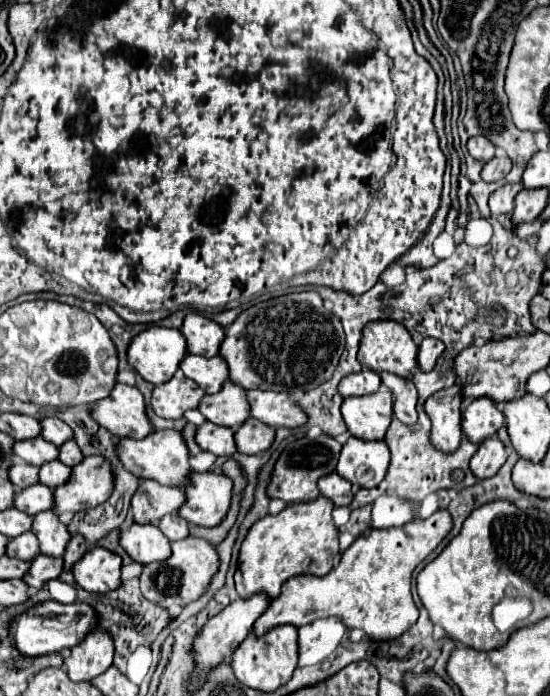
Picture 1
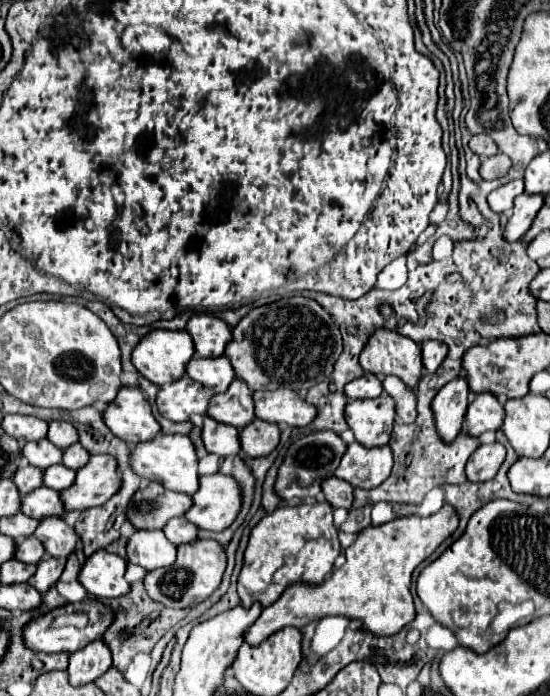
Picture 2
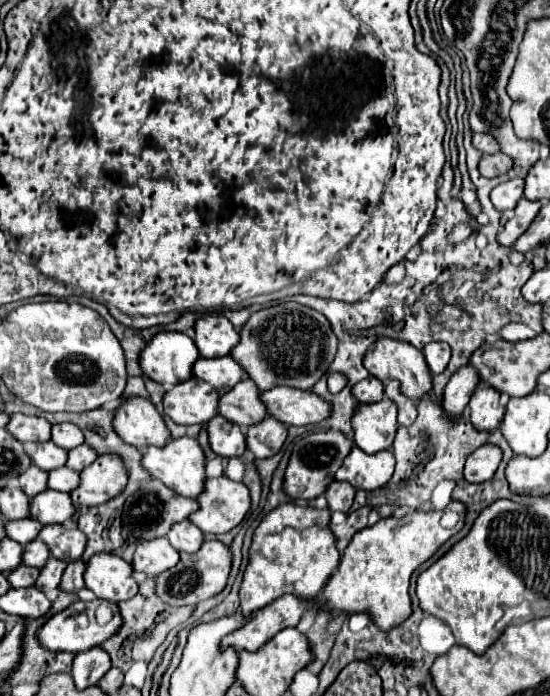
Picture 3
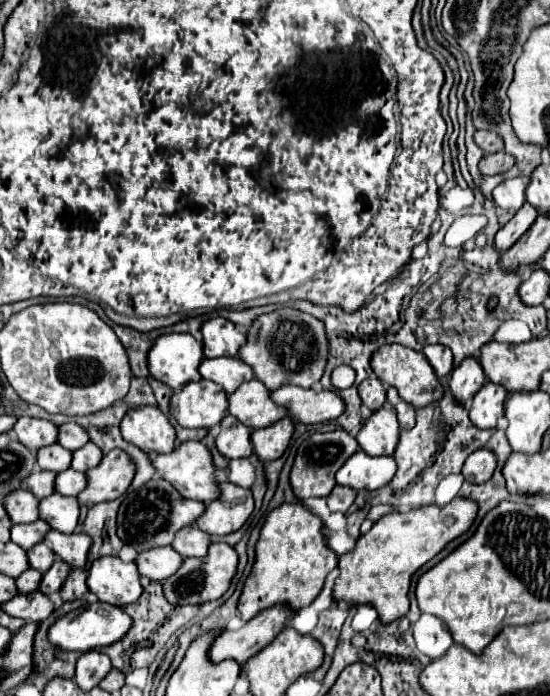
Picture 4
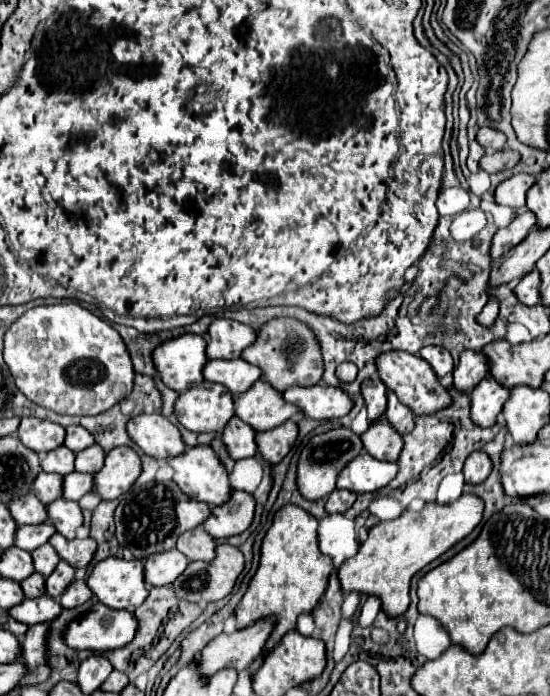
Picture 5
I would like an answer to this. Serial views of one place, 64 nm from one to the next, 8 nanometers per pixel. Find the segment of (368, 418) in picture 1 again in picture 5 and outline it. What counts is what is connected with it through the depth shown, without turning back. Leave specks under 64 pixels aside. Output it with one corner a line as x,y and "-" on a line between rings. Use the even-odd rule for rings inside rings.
386,420
374,422
374,426
370,424
370,428
362,434
362,442
372,458
386,462
396,462
404,446
402,436

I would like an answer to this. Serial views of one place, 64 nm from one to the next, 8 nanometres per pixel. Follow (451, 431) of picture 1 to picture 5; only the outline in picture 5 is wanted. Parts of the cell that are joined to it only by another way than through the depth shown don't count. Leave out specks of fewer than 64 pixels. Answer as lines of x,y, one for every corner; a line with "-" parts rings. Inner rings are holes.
464,350
454,368
454,388
460,392
472,390
482,378
488,376
488,358
478,350

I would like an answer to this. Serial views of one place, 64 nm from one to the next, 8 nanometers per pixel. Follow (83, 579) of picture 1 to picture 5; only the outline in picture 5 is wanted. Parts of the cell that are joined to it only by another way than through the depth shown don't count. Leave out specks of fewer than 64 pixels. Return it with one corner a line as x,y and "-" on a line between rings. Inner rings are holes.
106,558
94,566
86,582
92,594
114,610
132,612
148,598
140,560

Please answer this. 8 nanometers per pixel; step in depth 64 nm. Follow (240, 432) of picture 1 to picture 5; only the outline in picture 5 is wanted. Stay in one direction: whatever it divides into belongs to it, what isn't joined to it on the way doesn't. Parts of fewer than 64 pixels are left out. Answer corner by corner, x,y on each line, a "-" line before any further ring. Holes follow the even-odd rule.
288,420
274,430
258,432
258,438
256,438
258,450
266,462
278,464
294,446
296,436
298,436
298,426
292,420

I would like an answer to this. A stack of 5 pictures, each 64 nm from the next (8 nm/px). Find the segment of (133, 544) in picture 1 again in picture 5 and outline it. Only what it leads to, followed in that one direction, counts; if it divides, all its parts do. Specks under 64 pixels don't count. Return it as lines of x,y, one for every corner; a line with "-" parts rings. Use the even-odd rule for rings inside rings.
178,550
152,554
146,562
146,582
152,586
168,586
186,570
186,564
190,562

